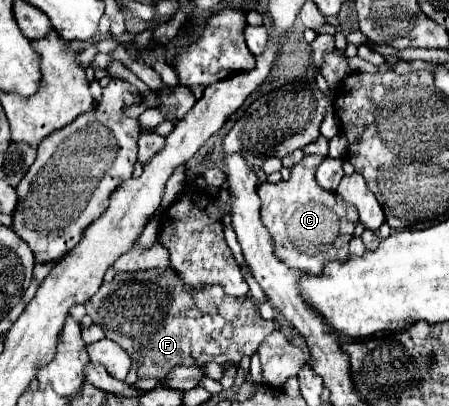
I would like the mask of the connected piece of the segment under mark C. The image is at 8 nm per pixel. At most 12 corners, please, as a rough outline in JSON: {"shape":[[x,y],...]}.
{"shape":[[323,156],[263,182],[275,256],[321,272],[349,256],[357,212],[315,182]]}

